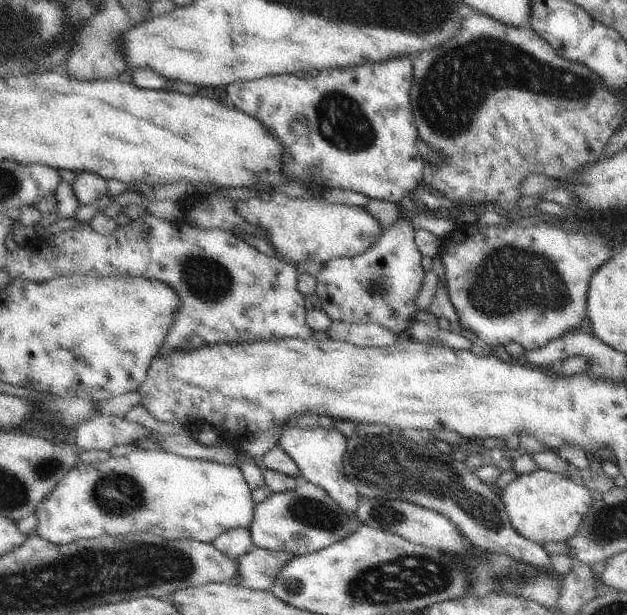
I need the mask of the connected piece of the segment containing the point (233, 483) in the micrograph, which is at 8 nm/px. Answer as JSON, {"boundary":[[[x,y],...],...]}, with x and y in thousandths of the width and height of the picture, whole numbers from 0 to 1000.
{"boundary":[[[258,732],[211,733],[206,740],[177,741],[155,754],[121,756],[86,798],[61,821],[62,844],[54,870],[65,870],[86,886],[108,885],[121,878],[142,878],[163,872],[244,867],[270,878],[311,876],[340,883],[341,876],[365,860],[396,859],[405,844],[402,795],[381,759],[372,754],[337,751],[319,745],[284,743]]]}

